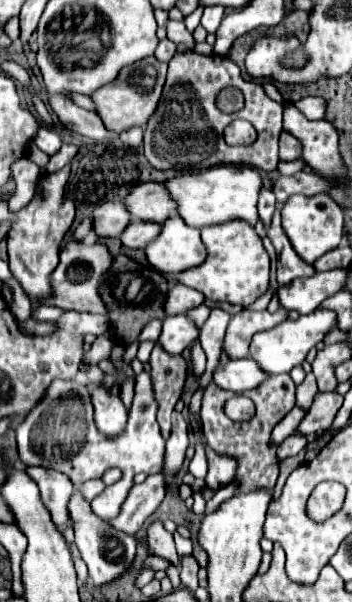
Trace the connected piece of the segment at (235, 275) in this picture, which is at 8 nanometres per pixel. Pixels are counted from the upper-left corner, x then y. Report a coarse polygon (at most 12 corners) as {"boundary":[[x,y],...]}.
{"boundary":[[248,222],[200,230],[206,260],[176,274],[212,302],[252,304],[270,258]]}

